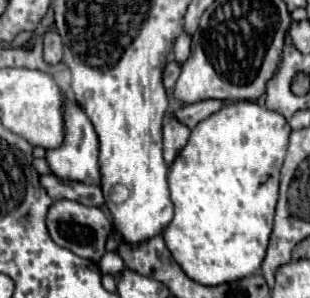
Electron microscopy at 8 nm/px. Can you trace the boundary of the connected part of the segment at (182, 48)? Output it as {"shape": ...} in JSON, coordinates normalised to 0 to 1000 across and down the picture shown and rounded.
{"shape":[[[590,104],[590,111],[571,124],[571,138],[565,138],[565,205],[571,205],[577,218],[590,218],[590,211],[603,205],[603,191],[610,191],[610,151],[616,151],[616,124]]]}

